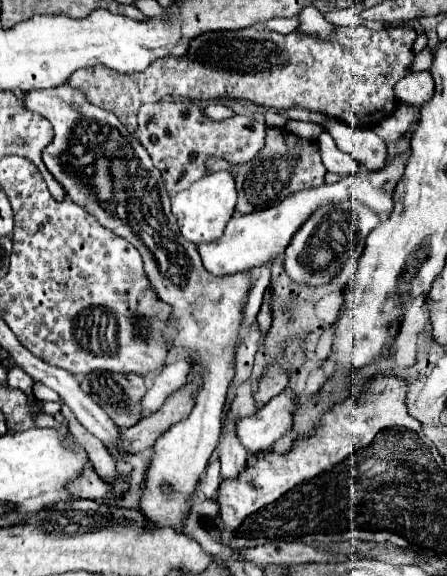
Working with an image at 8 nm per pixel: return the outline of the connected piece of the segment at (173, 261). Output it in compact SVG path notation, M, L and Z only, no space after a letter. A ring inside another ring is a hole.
M67 83L53 89L29 91L25 95L25 107L43 115L53 125L55 137L41 153L45 167L53 173L55 181L65 189L73 203L95 215L95 219L109 231L137 247L157 297L173 307L173 319L179 327L173 345L185 347L189 349L189 355L193 355L195 365L189 377L195 371L201 371L203 375L203 387L197 393L189 417L169 427L169 431L155 441L143 487L143 515L155 525L161 523L161 527L169 525L179 531L181 519L187 511L185 507L189 507L185 501L197 489L197 479L205 471L209 457L219 443L225 395L233 379L233 347L243 317L241 303L249 289L251 271L225 277L205 271L197 247L185 241L179 233L161 173L153 167L141 143L135 141L111 111L87 103L83 93L73 91ZM163 483L173 487L173 495L161 493Z

